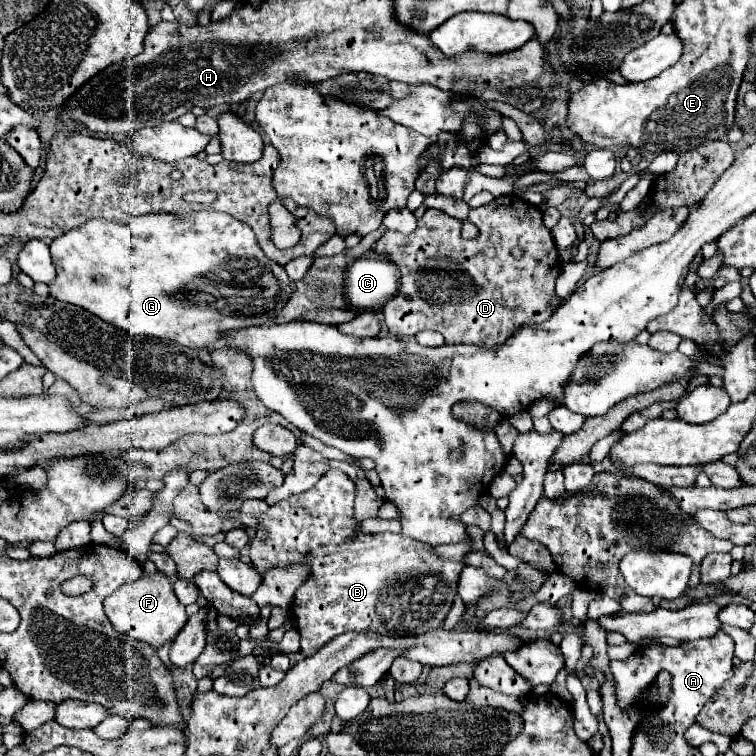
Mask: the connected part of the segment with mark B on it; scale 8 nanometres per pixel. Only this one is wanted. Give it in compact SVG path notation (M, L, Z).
M329 470L321 480L287 500L273 504L259 516L261 526L249 546L249 558L253 568L267 572L271 568L285 568L291 562L305 562L311 566L309 578L295 590L289 616L301 634L301 650L305 656L313 656L329 640L343 632L377 632L383 636L421 636L443 624L457 594L459 572L465 568L463 558L473 550L471 540L467 544L447 544L431 548L419 540L411 540L403 534L363 534L357 532L357 520L353 518L355 486L341 470Z

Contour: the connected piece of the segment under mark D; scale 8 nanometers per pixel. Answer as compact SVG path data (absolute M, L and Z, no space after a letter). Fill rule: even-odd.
M501 196L491 204L473 208L469 220L479 228L477 238L461 238L461 220L449 214L429 208L419 220L411 234L401 234L387 230L375 246L377 254L387 256L399 268L399 290L383 306L383 316L387 330L397 336L415 336L421 330L437 330L445 336L447 344L477 344L477 346L499 346L505 344L509 336L521 326L531 326L545 322L553 308L549 308L551 296L555 296L555 278L559 276L563 264L559 260L553 236L543 224L543 212L539 206L523 202L519 196ZM521 246L525 256L515 260L511 250Z

